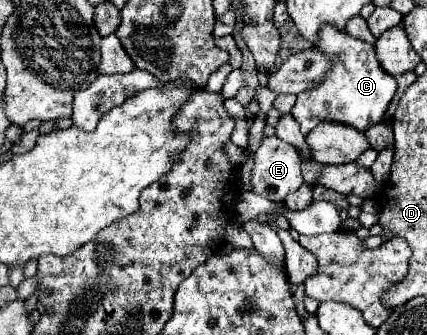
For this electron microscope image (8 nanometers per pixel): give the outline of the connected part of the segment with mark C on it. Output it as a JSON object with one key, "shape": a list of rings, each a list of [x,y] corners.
{"shape":[[[324,26],[320,30],[318,50],[328,54],[332,60],[332,70],[326,74],[324,82],[308,92],[302,92],[292,108],[292,116],[300,124],[302,134],[310,134],[320,122],[336,122],[352,126],[360,132],[366,132],[370,126],[384,120],[388,104],[396,94],[396,80],[376,60],[374,46],[362,40],[352,38],[346,32],[336,30],[334,26]]]}

